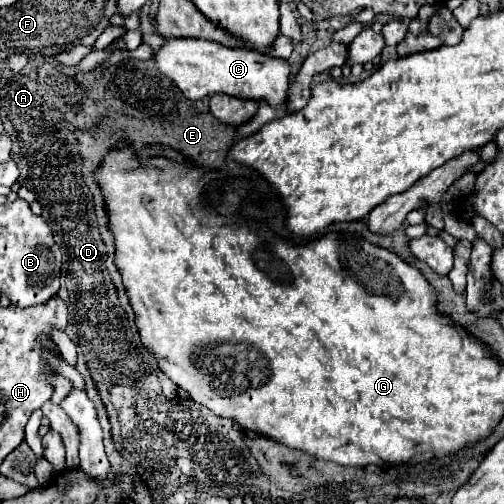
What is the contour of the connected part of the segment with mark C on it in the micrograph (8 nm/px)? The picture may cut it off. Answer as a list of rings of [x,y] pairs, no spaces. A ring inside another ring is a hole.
[[[176,37],[166,39],[160,49],[154,51],[152,57],[156,69],[172,79],[176,87],[184,93],[186,99],[198,101],[206,95],[232,95],[240,99],[264,99],[272,107],[284,105],[290,67],[284,59],[276,59],[270,55],[262,55],[244,47],[224,47],[214,41],[192,39],[192,37]]]

